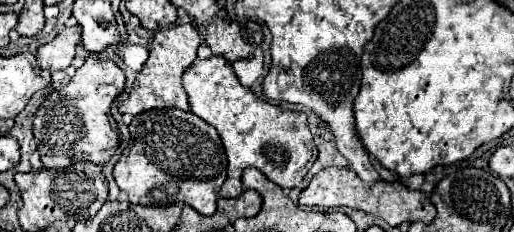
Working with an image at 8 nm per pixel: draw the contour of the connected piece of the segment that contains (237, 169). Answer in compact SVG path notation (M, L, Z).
M221 56L209 60L197 58L183 74L183 88L189 96L191 112L211 124L223 140L229 162L227 180L219 190L223 198L239 197L243 170L249 166L263 172L281 188L295 188L303 182L311 162L317 158L317 144L303 112L281 110L279 106L261 102L249 88L239 84L231 64Z

